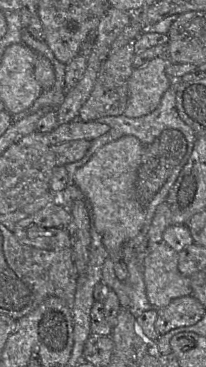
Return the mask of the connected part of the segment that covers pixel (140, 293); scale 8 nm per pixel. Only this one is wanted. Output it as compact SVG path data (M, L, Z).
M123 246L122 259L127 267L127 279L120 281L116 277L114 264L107 257L102 266L101 283L113 290L119 299L120 306L136 318L142 312L153 309L153 306L147 299L142 266L138 263L134 248Z

